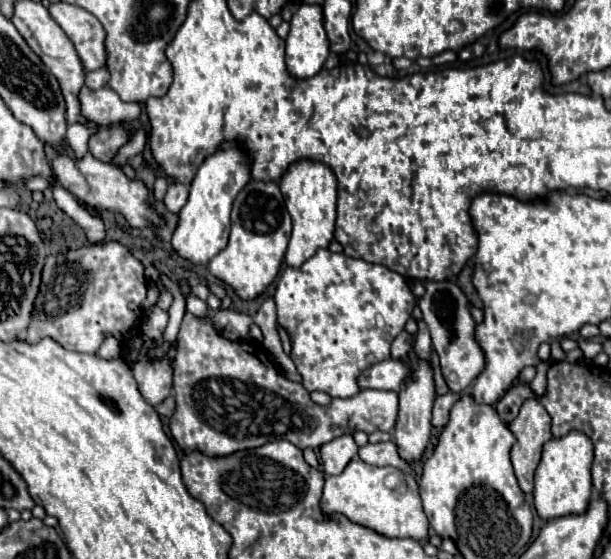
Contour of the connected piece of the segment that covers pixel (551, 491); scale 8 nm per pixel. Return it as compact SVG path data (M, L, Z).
M570 431L568 435L560 439L550 439L544 445L542 461L534 477L534 505L540 519L550 521L566 515L586 513L592 499L592 479L590 479L592 457L594 457L592 441L580 431Z

